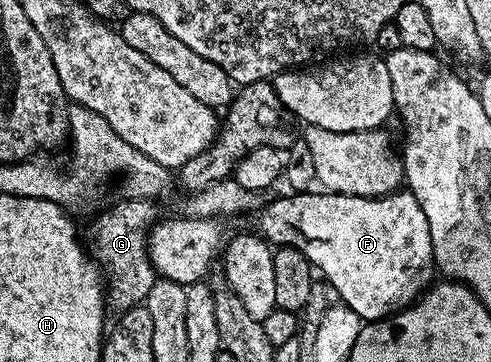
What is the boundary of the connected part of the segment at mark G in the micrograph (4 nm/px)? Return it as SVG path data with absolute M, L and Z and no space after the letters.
M146 197L131 198L135 199L123 199L101 212L91 227L90 250L105 276L105 299L115 313L140 306L157 278L155 266L147 255L147 236L157 219L156 204Z

